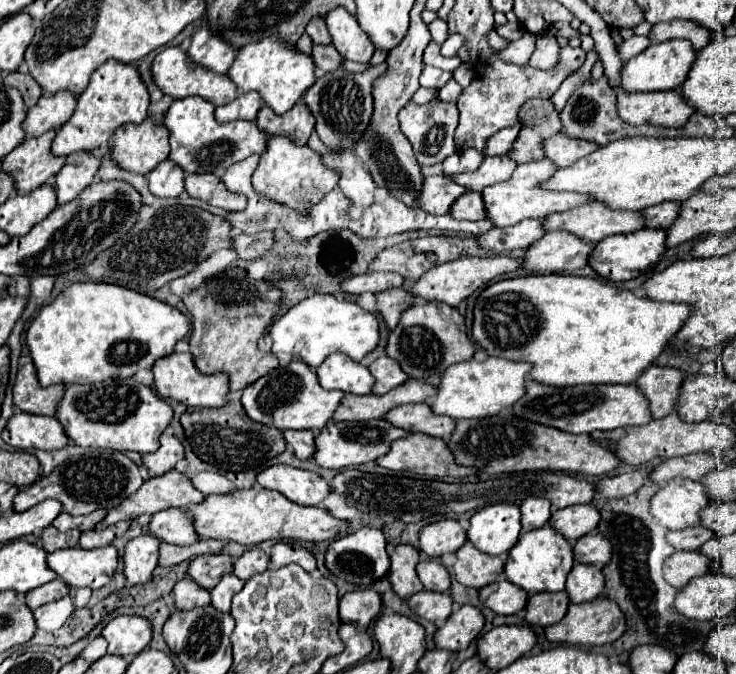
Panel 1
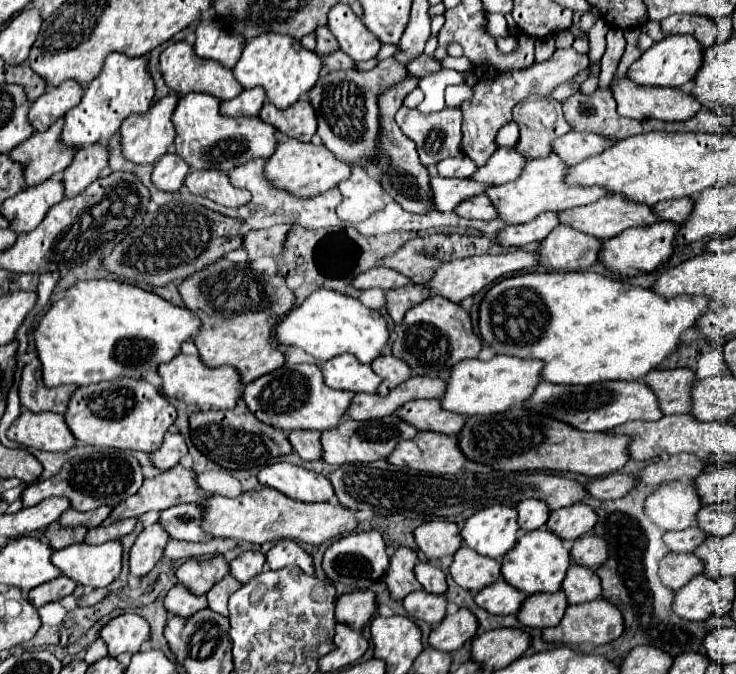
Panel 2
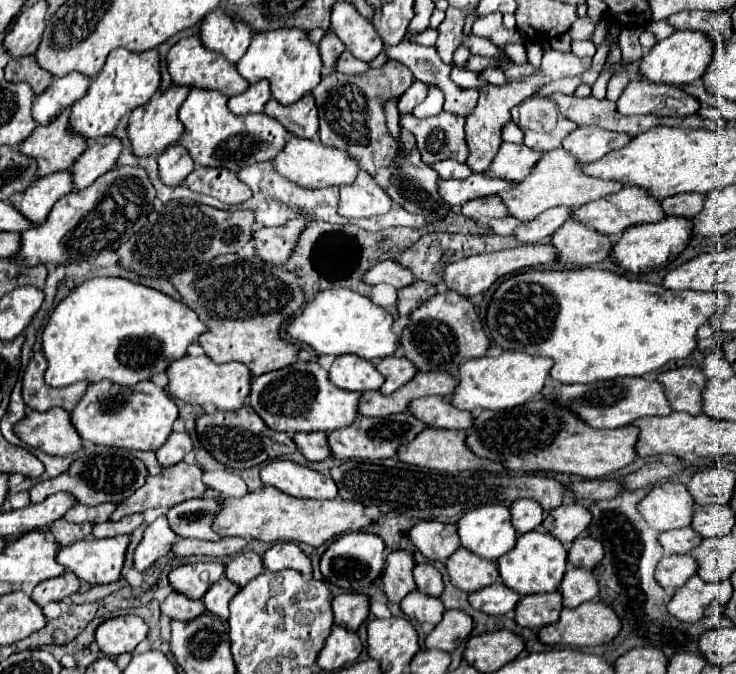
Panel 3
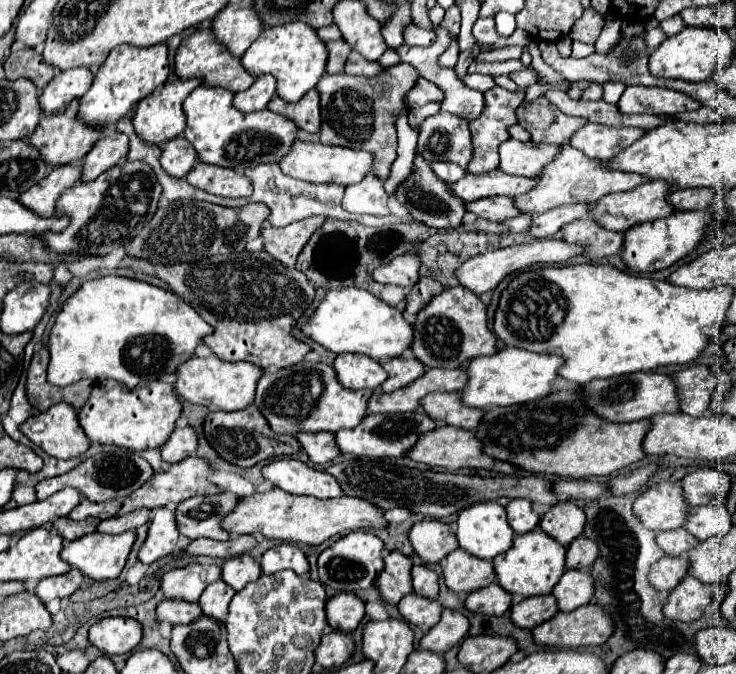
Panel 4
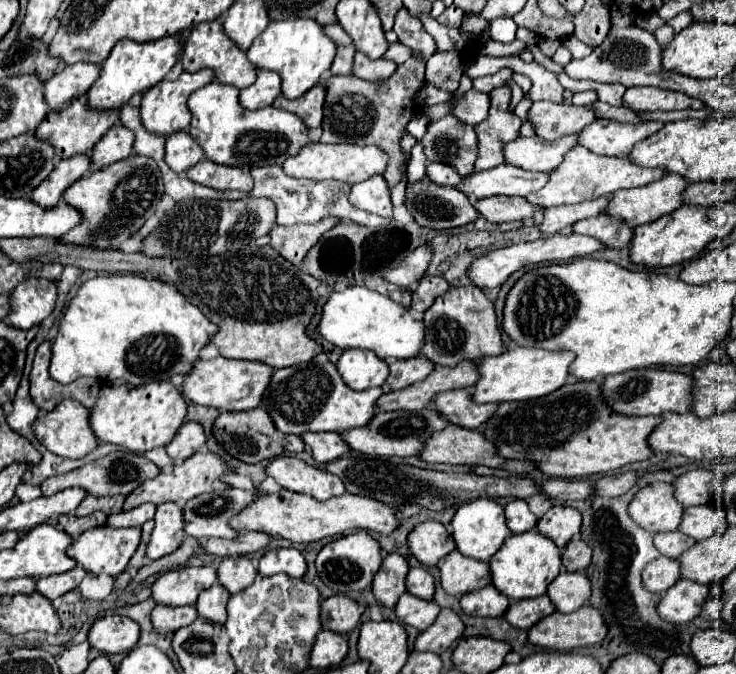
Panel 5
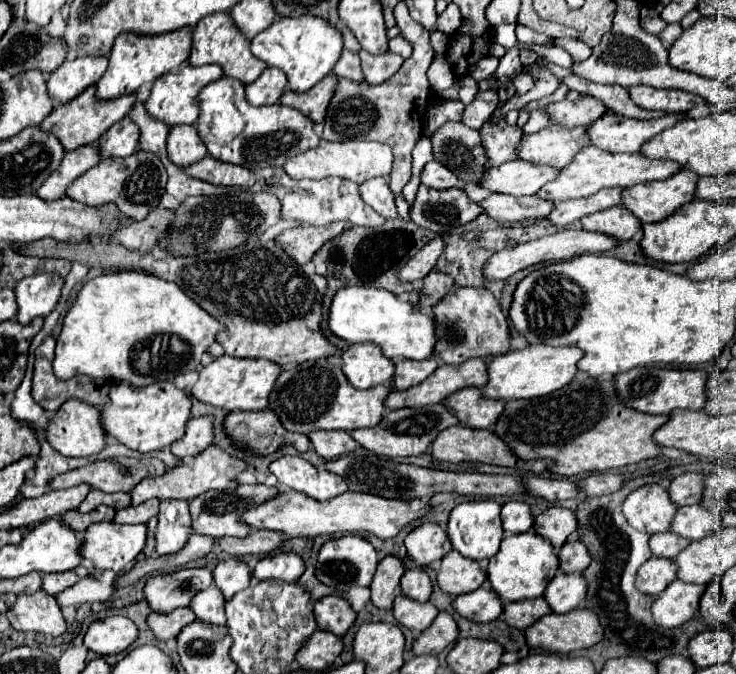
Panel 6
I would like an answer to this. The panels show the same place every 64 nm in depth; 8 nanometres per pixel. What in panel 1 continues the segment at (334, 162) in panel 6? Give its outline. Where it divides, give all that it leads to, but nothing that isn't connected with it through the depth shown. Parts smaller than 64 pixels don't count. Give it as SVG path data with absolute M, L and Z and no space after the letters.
M272 136L268 142L268 150L260 156L260 164L252 176L252 184L256 192L268 196L270 200L288 204L296 210L306 210L320 200L326 192L330 192L340 180L340 174L322 162L322 154L312 150L310 146L298 146L290 138Z

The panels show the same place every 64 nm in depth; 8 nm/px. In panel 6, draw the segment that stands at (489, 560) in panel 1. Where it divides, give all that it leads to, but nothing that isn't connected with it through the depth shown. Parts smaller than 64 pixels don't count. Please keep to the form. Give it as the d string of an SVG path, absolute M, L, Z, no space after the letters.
M450 550L438 568L438 586L442 592L460 596L480 588L486 582L486 570L480 568L478 562L464 558L460 552Z

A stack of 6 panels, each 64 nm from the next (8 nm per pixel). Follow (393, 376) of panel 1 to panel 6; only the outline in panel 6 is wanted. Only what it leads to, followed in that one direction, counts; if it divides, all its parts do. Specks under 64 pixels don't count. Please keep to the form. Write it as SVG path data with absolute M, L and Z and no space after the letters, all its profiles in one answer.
M426 358L426 360L402 360L396 364L394 372L394 388L398 390L408 390L412 386L418 386L424 382L434 370L438 368L436 358Z

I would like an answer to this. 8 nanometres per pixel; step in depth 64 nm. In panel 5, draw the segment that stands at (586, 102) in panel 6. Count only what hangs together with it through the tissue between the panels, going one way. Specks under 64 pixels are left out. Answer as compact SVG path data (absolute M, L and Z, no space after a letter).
M534 102L528 120L534 122L536 134L546 140L556 140L592 124L596 120L596 110L592 110L592 106L574 106L570 102Z

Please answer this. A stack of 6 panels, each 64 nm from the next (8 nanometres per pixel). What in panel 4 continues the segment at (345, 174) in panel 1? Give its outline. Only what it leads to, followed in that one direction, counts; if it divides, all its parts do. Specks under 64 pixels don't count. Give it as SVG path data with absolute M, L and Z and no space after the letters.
M368 174L362 182L348 186L342 204L348 212L354 214L374 214L374 216L390 214L384 182L376 174Z

